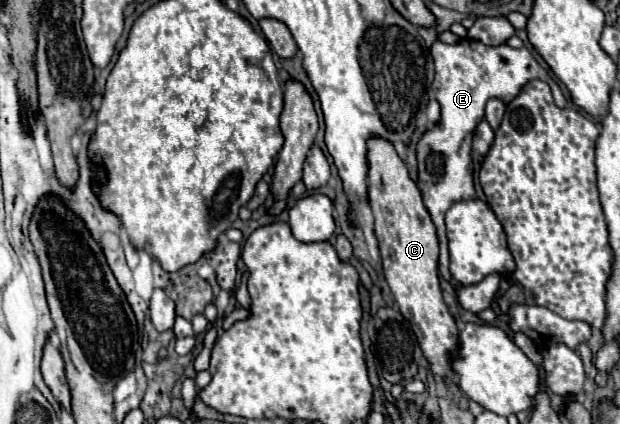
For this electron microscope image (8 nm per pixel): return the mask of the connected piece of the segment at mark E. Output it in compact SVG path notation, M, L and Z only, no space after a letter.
M436 40L432 44L432 58L436 66L436 78L432 84L434 98L440 102L442 118L440 122L428 130L422 140L416 146L418 156L418 188L422 192L424 206L428 208L432 222L436 226L436 234L440 240L440 274L450 282L452 276L448 272L446 262L446 232L442 232L444 226L444 214L452 206L452 202L476 198L474 184L472 184L472 158L470 158L470 142L476 124L484 118L484 106L490 98L500 98L506 104L512 102L520 94L520 90L534 78L544 80L554 96L556 106L564 108L566 98L562 96L560 86L554 82L554 78L536 62L536 58L530 54L528 48L510 48L506 44L502 46L486 46L478 40L460 40L458 44L444 44Z

